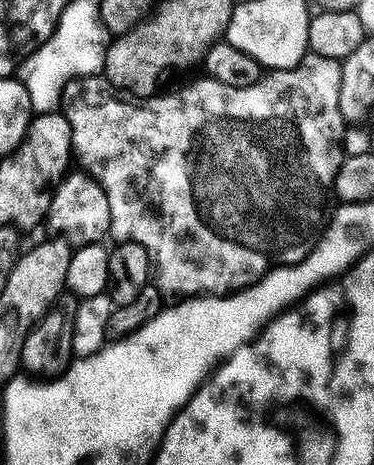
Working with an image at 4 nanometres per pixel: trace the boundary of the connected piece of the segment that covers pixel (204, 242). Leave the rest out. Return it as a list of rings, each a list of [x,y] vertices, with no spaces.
[[[308,52],[299,65],[292,69],[277,69],[260,78],[256,85],[249,87],[229,87],[206,75],[200,81],[179,89],[176,93],[164,92],[162,95],[128,99],[120,95],[107,82],[106,76],[96,75],[84,77],[78,86],[79,94],[65,109],[65,116],[71,124],[71,148],[74,156],[83,166],[82,172],[96,181],[105,191],[109,199],[109,215],[111,216],[110,236],[116,242],[136,241],[149,251],[153,266],[153,283],[159,292],[171,299],[189,297],[225,297],[240,289],[248,289],[253,283],[262,279],[270,269],[280,265],[292,265],[309,251],[323,237],[331,223],[331,217],[337,208],[335,196],[335,180],[343,162],[343,129],[345,122],[341,115],[341,83],[343,67],[338,60],[323,58],[321,55]]]

